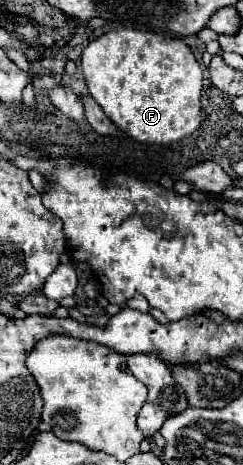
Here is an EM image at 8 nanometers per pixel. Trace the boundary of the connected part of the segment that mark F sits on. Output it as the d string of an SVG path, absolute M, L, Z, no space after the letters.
M117 28L91 40L81 54L81 68L93 100L121 132L143 144L171 144L193 134L201 124L201 66L181 38L167 34Z

